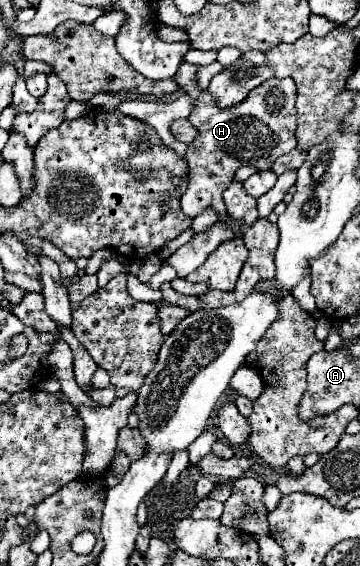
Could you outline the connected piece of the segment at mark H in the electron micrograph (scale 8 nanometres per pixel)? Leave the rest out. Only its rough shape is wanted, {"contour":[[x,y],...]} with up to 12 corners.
{"contour":[[174,75],[200,131],[186,151],[188,217],[210,205],[240,167],[270,169],[296,147],[296,83],[268,79],[220,109]]}

